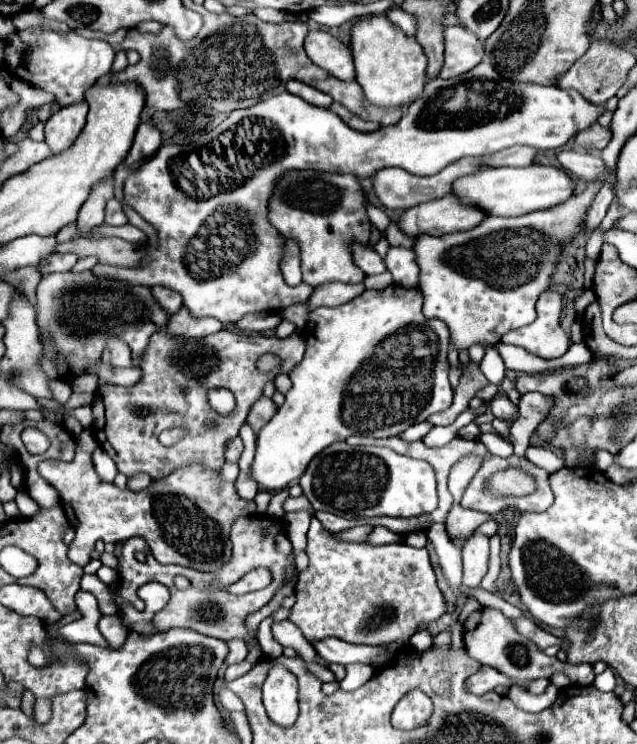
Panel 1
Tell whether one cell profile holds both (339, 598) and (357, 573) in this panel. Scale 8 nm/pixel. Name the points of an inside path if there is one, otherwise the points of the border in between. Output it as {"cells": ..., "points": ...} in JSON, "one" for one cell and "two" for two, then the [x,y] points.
{"cells":"one","points":[[344,583]]}

